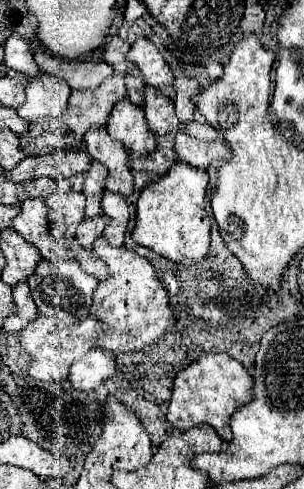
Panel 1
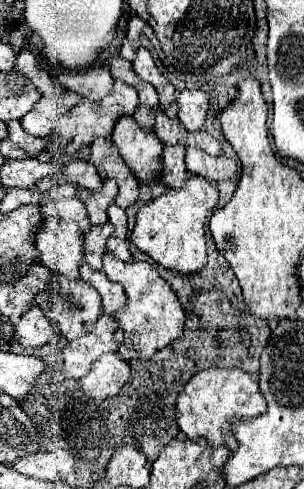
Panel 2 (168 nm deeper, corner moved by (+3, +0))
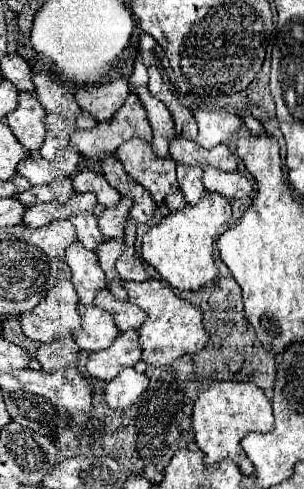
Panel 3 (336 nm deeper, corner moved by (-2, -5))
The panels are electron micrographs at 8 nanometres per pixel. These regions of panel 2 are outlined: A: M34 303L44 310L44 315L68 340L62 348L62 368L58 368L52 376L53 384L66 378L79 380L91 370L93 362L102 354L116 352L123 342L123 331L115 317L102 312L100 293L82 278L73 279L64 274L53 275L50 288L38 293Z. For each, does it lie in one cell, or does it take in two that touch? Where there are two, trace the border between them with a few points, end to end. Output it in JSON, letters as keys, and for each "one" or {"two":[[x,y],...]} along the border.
{"A":{"two":[[102,312],[96,318],[89,332],[68,340]]}}

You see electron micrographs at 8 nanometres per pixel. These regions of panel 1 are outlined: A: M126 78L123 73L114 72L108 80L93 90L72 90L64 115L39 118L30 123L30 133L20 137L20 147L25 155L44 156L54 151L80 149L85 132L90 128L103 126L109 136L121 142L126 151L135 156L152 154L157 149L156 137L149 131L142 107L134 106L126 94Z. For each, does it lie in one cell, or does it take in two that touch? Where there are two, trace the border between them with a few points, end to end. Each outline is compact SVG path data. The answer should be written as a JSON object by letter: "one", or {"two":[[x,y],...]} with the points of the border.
{"A":{"two":[[126,97],[111,110],[104,127]]}}

